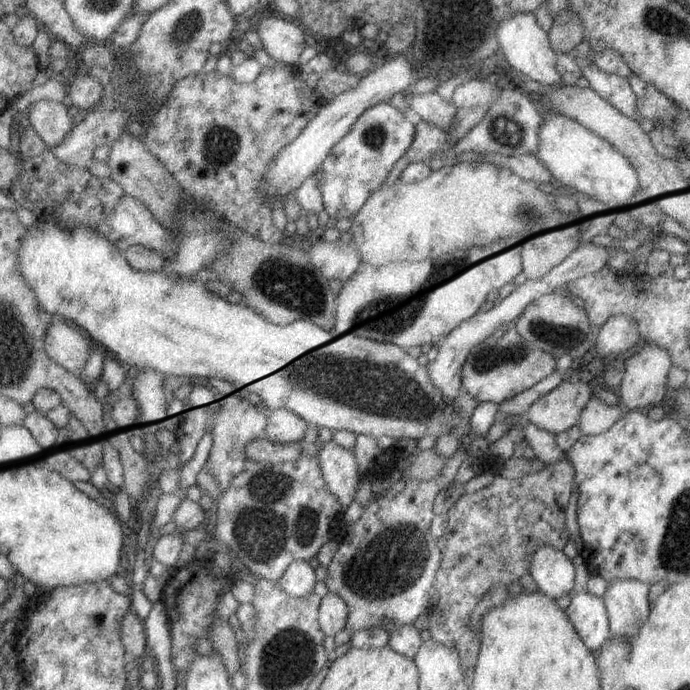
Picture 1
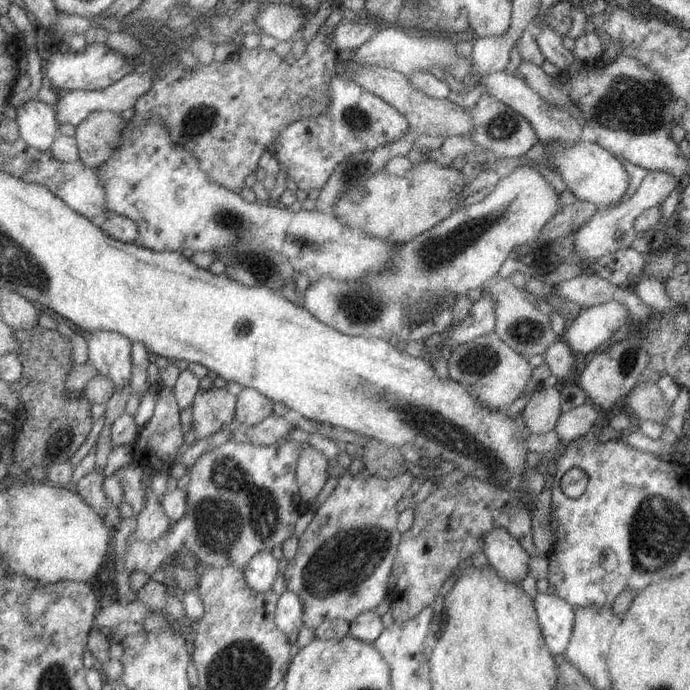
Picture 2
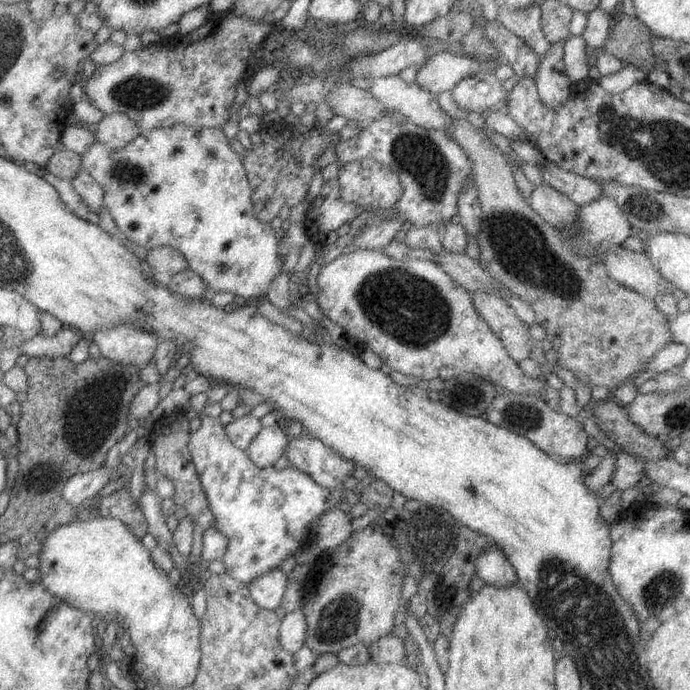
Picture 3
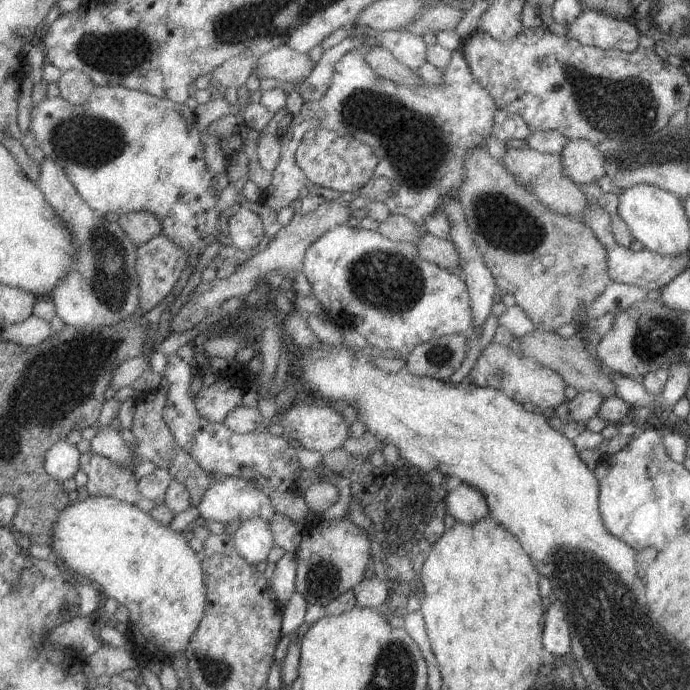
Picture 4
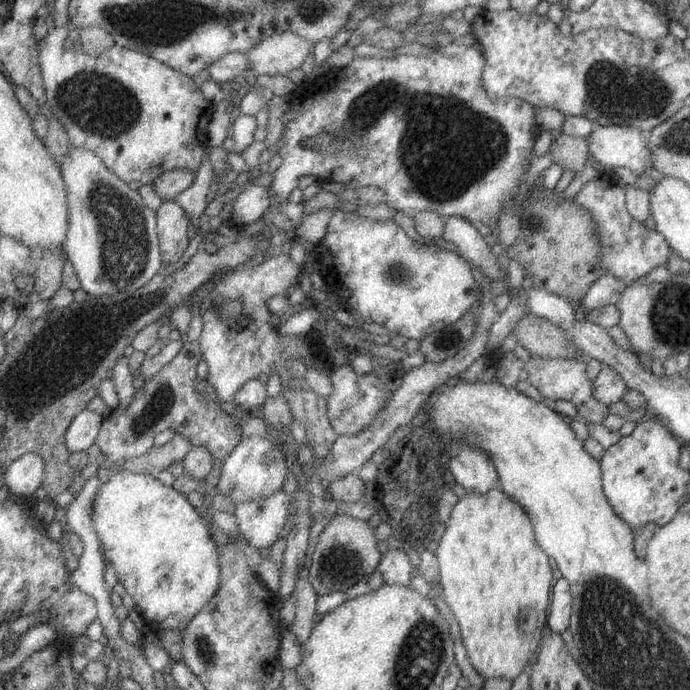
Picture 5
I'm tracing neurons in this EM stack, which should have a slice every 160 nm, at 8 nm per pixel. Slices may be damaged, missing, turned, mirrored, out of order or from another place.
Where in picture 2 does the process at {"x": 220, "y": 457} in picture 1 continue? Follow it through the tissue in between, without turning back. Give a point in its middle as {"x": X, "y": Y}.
{"x": 212, "y": 409}

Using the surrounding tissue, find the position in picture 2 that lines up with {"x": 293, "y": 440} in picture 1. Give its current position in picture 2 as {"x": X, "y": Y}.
{"x": 261, "y": 425}

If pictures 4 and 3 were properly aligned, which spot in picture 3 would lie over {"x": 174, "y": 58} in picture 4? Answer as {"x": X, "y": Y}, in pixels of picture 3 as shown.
{"x": 215, "y": 93}

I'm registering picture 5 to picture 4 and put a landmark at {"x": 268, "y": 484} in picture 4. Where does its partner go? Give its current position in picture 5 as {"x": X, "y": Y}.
{"x": 280, "y": 463}

